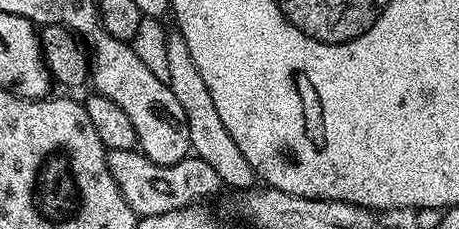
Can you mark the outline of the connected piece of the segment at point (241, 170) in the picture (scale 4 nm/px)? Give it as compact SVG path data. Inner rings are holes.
M174 29L167 34L166 52L168 53L166 82L170 84L172 97L180 101L180 109L184 109L184 117L188 121L191 152L197 158L208 161L208 165L216 169L216 177L220 177L227 188L229 186L242 187L241 189L253 188L256 176L252 165L248 165L248 157L240 153L240 145L232 141L232 133L224 129L224 121L220 121L220 113L216 113L216 101L212 101L208 85L204 85L204 77L200 77L200 69L196 69L196 61L192 61L192 53L188 53L188 41L184 41L181 31Z

